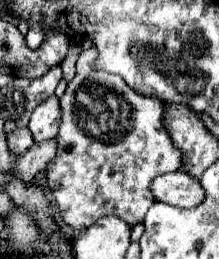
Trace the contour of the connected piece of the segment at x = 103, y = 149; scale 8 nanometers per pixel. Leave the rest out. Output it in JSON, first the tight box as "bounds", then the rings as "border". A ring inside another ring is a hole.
{"bounds":[45,49,183,229],"border":[[[87,49],[79,55],[77,73],[75,79],[67,85],[65,95],[61,97],[61,123],[59,133],[55,137],[57,141],[57,155],[49,165],[45,167],[47,177],[47,189],[53,195],[53,201],[57,203],[61,219],[73,227],[73,229],[85,229],[93,225],[103,215],[117,215],[127,225],[135,227],[143,223],[145,213],[155,203],[155,197],[151,193],[151,181],[157,175],[179,171],[183,163],[183,153],[173,145],[169,133],[165,133],[163,125],[163,101],[157,101],[153,97],[141,97],[121,77],[99,73],[91,69],[91,61],[97,53],[93,49]],[[99,87],[111,87],[121,97],[121,109],[115,113],[115,97],[107,97],[105,93],[99,93]]]}

